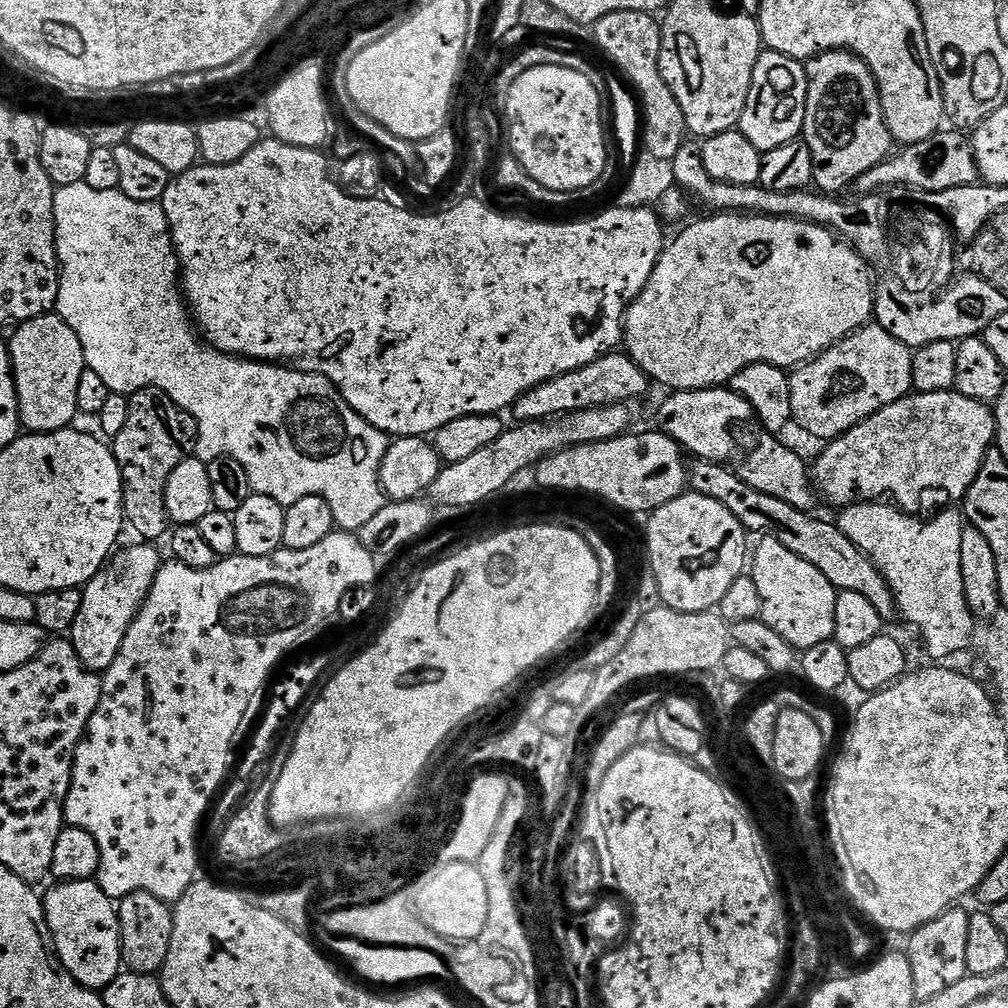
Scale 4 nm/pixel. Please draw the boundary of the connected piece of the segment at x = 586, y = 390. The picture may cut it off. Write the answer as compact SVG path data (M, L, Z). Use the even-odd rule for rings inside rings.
M617 350L590 362L590 366L582 366L578 370L572 370L570 374L562 374L558 378L542 382L529 392L523 392L512 403L510 415L516 422L550 420L557 416L566 416L570 412L594 410L602 406L631 405L632 400L640 400L647 394L648 387L648 375L627 354Z

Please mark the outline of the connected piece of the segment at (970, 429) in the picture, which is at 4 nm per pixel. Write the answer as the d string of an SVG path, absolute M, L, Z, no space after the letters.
M955 390L916 392L878 410L836 440L828 442L824 452L814 460L814 484L819 495L836 504L837 509L847 508L861 498L876 502L892 495L895 507L910 516L928 518L963 501L974 478L978 478L984 456L993 447L995 439L996 418L989 405L966 398Z

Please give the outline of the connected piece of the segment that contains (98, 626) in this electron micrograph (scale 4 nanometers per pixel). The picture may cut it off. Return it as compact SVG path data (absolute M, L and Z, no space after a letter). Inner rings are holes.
M136 542L125 552L117 551L110 563L89 584L84 585L82 610L78 610L78 618L74 618L70 639L82 666L91 672L107 672L114 658L118 658L122 638L126 638L126 630L130 630L160 569L162 557L156 548L159 547L148 542Z

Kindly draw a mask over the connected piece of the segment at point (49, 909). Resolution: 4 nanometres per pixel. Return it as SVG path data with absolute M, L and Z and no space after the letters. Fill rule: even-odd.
M66 880L55 886L57 888L42 896L44 924L50 936L52 931L54 955L60 967L83 988L103 990L122 971L117 905L100 889L96 880Z

